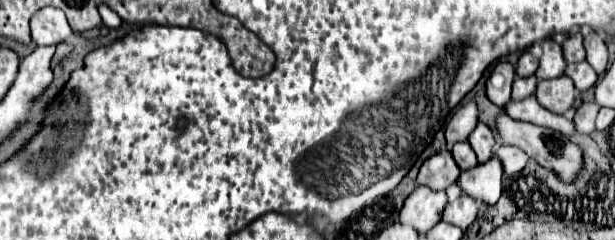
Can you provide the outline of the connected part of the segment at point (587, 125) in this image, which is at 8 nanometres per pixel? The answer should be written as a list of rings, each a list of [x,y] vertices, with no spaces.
[[[582,103],[582,105],[576,109],[576,115],[574,115],[576,131],[590,135],[590,133],[594,131],[596,113],[598,113],[598,107],[596,107],[594,103]]]

